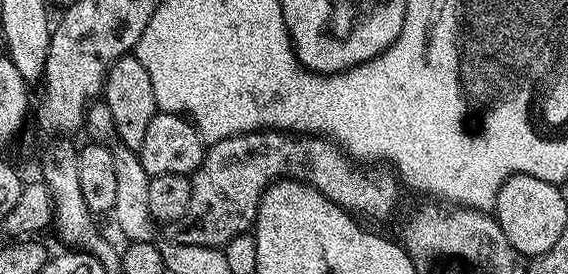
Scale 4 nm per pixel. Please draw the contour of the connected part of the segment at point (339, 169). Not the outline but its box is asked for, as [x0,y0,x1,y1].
[172,129,400,248]

